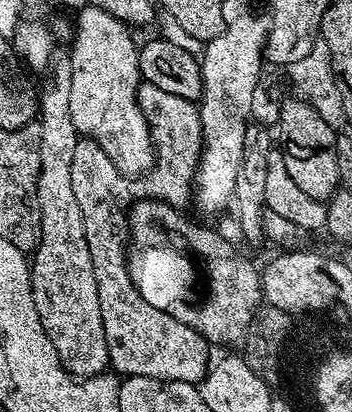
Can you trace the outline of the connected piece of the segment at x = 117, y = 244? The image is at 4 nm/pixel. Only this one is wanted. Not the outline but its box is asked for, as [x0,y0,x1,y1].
[73,81,209,384]

